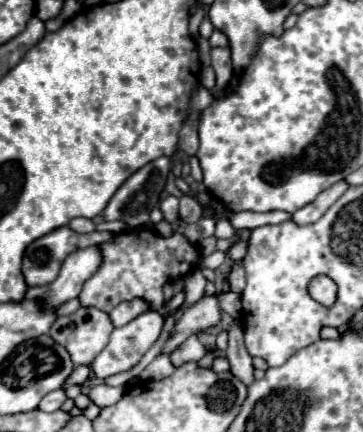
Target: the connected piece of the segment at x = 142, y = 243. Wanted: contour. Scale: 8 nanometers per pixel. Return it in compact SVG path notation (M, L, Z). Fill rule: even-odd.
M120 232L114 234L112 242L98 246L102 254L100 268L84 282L84 288L78 296L80 306L98 308L102 312L112 312L120 302L142 298L148 302L150 310L160 310L164 304L162 288L166 282L178 280L190 274L200 262L200 250L184 234L174 232L164 238L156 232Z

